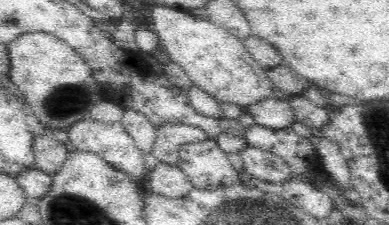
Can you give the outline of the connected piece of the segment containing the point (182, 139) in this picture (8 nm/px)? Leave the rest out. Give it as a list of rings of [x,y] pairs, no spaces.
[[[168,122],[157,126],[157,137],[150,161],[177,165],[179,150],[190,141],[193,133],[182,123]]]

